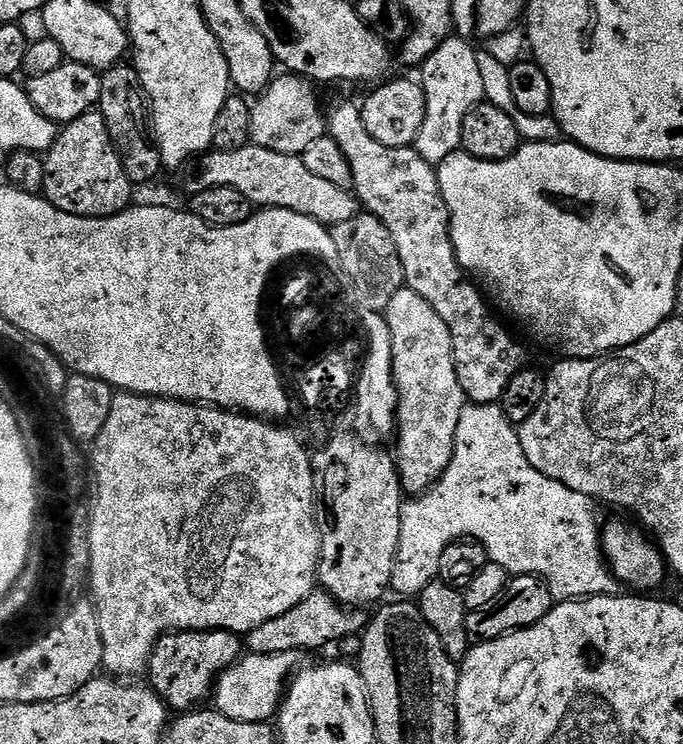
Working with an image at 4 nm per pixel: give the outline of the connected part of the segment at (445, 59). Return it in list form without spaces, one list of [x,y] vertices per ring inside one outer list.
[[[450,34],[444,39],[442,46],[438,46],[438,50],[434,50],[419,69],[419,79],[426,94],[426,118],[422,122],[422,130],[418,130],[414,147],[417,154],[433,166],[439,166],[450,154],[461,151],[462,122],[466,122],[466,114],[470,114],[470,110],[485,103],[481,53],[476,53],[470,41],[456,35]]]

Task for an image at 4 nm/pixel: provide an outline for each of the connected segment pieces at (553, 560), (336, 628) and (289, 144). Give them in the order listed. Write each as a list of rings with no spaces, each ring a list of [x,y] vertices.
[[[465,403],[462,410],[462,418],[458,418],[458,430],[454,438],[454,454],[450,458],[450,466],[440,475],[440,479],[428,489],[427,492],[409,499],[402,510],[402,530],[398,538],[398,554],[392,571],[391,591],[401,592],[401,597],[416,598],[428,583],[440,575],[440,559],[442,550],[450,546],[450,542],[461,538],[480,540],[488,552],[489,561],[502,566],[512,576],[538,576],[548,585],[553,601],[582,600],[585,596],[618,596],[621,595],[622,585],[604,559],[604,546],[602,543],[602,520],[596,517],[597,505],[586,494],[578,494],[578,490],[570,490],[570,486],[562,486],[562,482],[554,482],[554,478],[546,478],[526,458],[526,454],[520,445],[520,434],[517,425],[511,424],[506,414],[501,410],[499,403],[474,404]]]
[[[313,590],[294,610],[286,610],[278,618],[270,618],[270,622],[262,622],[252,632],[247,633],[246,648],[251,654],[282,654],[294,652],[303,654],[307,648],[324,648],[335,645],[343,636],[363,633],[369,619],[364,610],[353,610],[339,604],[335,598],[323,590]]]
[[[295,74],[280,75],[259,93],[257,100],[260,101],[252,104],[250,140],[251,143],[278,154],[303,157],[306,146],[310,146],[310,142],[318,142],[318,138],[326,134],[326,112],[320,109],[313,81]]]

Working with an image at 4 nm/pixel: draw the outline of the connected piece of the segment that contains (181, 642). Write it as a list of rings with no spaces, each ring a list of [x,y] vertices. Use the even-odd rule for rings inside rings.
[[[170,632],[161,636],[160,641],[154,646],[152,656],[148,659],[146,676],[149,676],[152,691],[160,695],[161,700],[168,705],[169,709],[184,714],[197,706],[203,705],[204,699],[211,697],[214,685],[220,673],[235,664],[242,656],[242,640],[237,633],[221,632]]]

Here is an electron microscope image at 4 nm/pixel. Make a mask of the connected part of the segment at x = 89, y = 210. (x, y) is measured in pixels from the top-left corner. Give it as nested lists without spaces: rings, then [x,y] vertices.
[[[98,110],[82,114],[82,118],[74,118],[74,122],[63,125],[43,161],[42,195],[58,210],[66,210],[75,216],[113,216],[133,203],[134,186],[126,178],[126,170]]]

